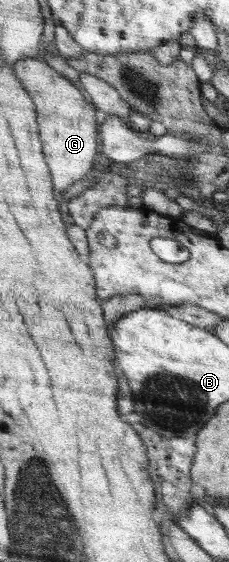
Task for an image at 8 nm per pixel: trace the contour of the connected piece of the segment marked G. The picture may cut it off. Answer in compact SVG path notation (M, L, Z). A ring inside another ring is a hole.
M38 58L20 60L16 64L16 76L24 80L24 88L32 94L36 112L40 114L40 140L44 140L44 156L52 164L52 180L56 180L56 192L64 192L74 182L82 180L92 171L92 164L98 152L98 124L94 106L84 100L78 88L54 72Z

